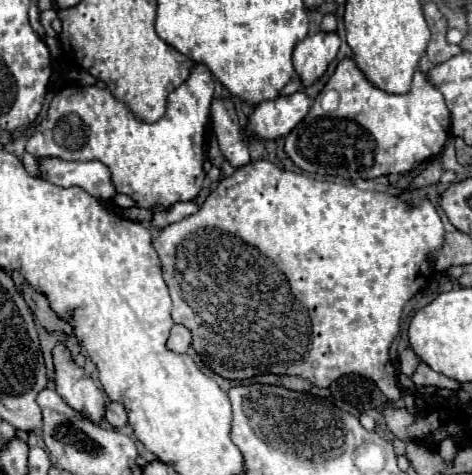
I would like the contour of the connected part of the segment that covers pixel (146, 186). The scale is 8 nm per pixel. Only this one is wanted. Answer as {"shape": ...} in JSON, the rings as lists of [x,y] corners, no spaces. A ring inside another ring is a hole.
{"shape":[[[197,64],[191,76],[167,96],[167,110],[161,120],[145,122],[133,116],[129,106],[117,100],[107,88],[87,86],[79,92],[63,98],[57,94],[51,100],[47,116],[35,126],[31,138],[27,140],[27,152],[35,158],[39,156],[59,156],[63,160],[101,160],[109,166],[113,174],[113,184],[117,192],[133,196],[137,206],[153,208],[157,204],[169,208],[175,202],[195,200],[203,186],[203,144],[209,126],[209,106],[213,100],[213,76],[207,66]]]}

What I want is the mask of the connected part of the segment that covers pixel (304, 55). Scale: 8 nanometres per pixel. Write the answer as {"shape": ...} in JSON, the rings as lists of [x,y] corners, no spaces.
{"shape":[[[325,32],[307,36],[295,46],[293,68],[305,88],[313,86],[325,74],[337,50],[339,50],[339,36]]]}

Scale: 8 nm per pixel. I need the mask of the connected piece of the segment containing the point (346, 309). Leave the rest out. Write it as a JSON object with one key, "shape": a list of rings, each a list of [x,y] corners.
{"shape":[[[259,160],[239,168],[239,172],[235,172],[233,176],[223,178],[219,186],[209,194],[209,198],[203,202],[199,212],[163,228],[161,234],[157,236],[157,242],[153,244],[157,246],[157,254],[163,264],[163,276],[167,280],[169,294],[173,300],[175,324],[183,324],[191,328],[193,348],[197,350],[205,366],[209,366],[223,378],[243,380],[257,374],[289,374],[289,376],[301,376],[311,384],[317,384],[319,388],[327,388],[331,382],[335,382],[345,374],[359,374],[373,380],[377,388],[391,402],[395,402],[401,398],[401,392],[395,382],[395,368],[389,360],[389,346],[393,338],[399,334],[403,306],[427,282],[427,274],[431,270],[429,254],[441,248],[443,234],[445,230],[441,218],[429,200],[423,200],[421,206],[415,206],[411,210],[405,200],[391,196],[387,192],[359,190],[351,184],[339,184],[339,182],[317,182],[313,178],[307,178],[301,172],[289,172],[277,168],[273,162]]]}

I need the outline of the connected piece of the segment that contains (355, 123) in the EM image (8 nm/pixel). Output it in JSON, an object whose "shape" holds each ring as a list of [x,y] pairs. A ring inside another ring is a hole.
{"shape":[[[343,58],[337,64],[337,70],[329,78],[329,82],[325,84],[323,92],[327,90],[335,90],[339,94],[339,108],[335,112],[325,112],[321,108],[321,94],[319,94],[309,114],[295,126],[295,130],[287,136],[285,142],[287,156],[305,172],[339,176],[343,180],[379,178],[385,174],[409,172],[415,164],[421,164],[437,156],[447,140],[449,126],[451,126],[449,108],[443,100],[443,94],[433,84],[429,84],[427,74],[423,74],[421,70],[415,70],[413,84],[407,94],[389,94],[377,88],[375,84],[371,84],[367,76],[357,68],[353,58]]]}

